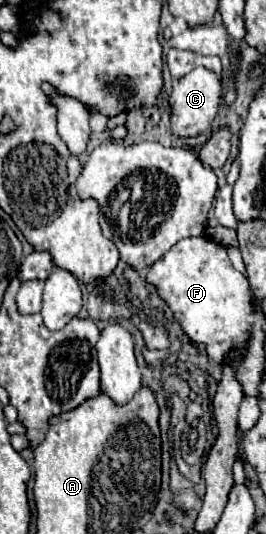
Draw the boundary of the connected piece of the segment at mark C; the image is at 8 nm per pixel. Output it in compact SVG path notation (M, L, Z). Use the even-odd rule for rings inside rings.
M196 67L194 71L190 71L182 79L178 79L178 83L174 85L172 95L170 95L174 133L188 137L188 135L198 135L198 133L210 129L210 125L218 113L218 107L220 107L222 89L224 87L222 87L220 77L206 67Z

